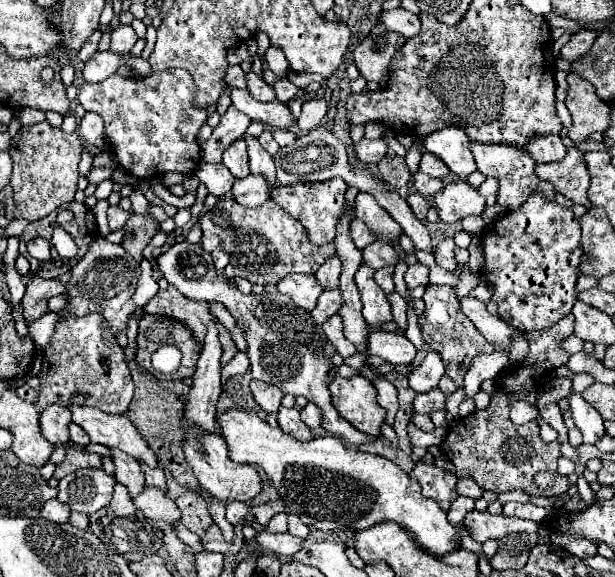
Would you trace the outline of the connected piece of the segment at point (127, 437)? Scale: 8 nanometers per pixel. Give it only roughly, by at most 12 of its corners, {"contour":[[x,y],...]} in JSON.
{"contour":[[72,405],[90,443],[120,449],[152,469],[154,451],[126,415]]}

